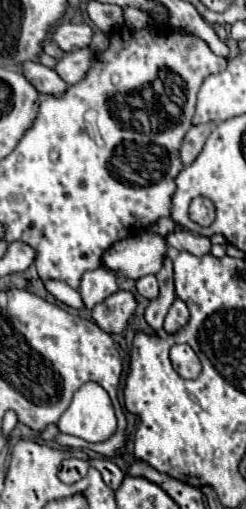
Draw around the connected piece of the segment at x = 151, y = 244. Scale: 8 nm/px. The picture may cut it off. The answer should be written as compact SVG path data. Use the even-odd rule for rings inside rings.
M141 232L135 234L133 238L115 242L103 254L103 264L117 276L137 280L147 274L157 274L157 270L161 270L163 266L165 254L167 254L165 238Z

